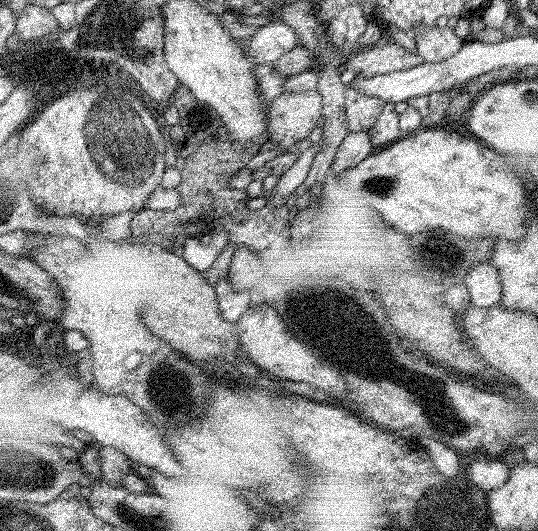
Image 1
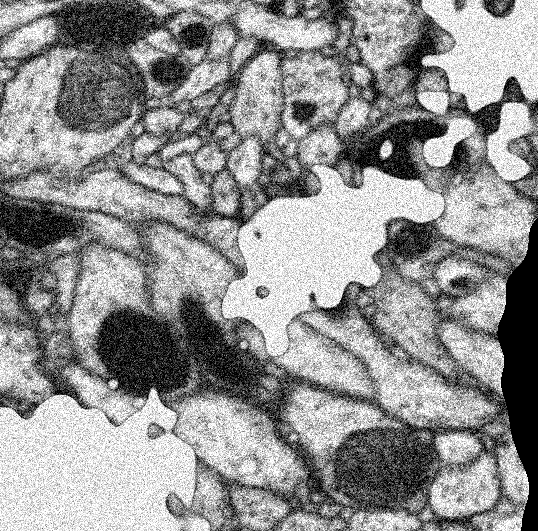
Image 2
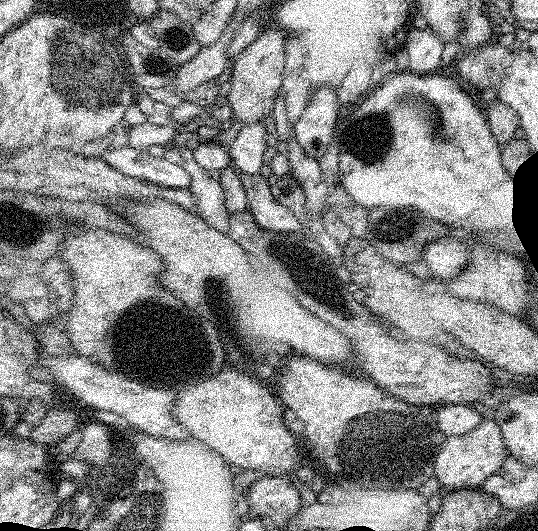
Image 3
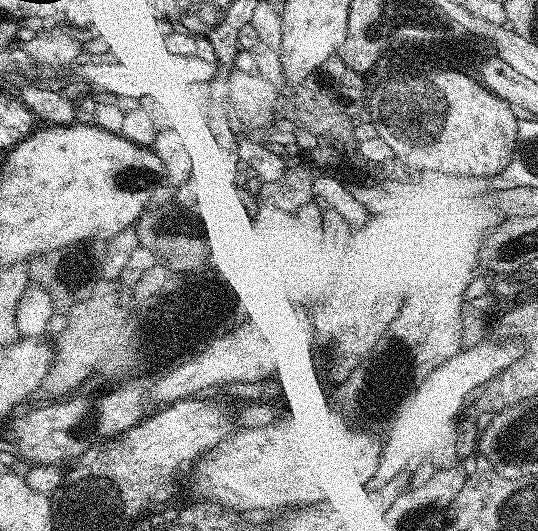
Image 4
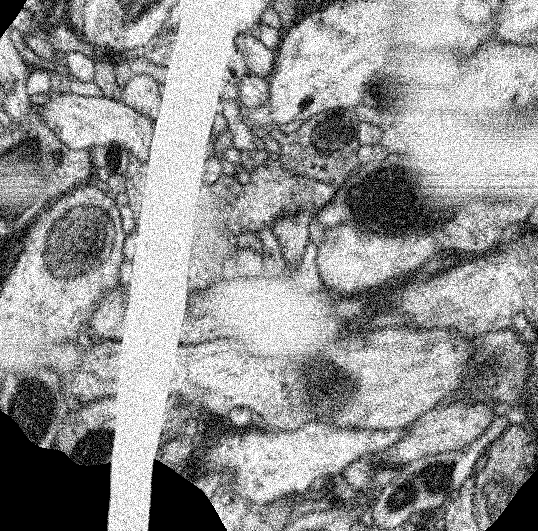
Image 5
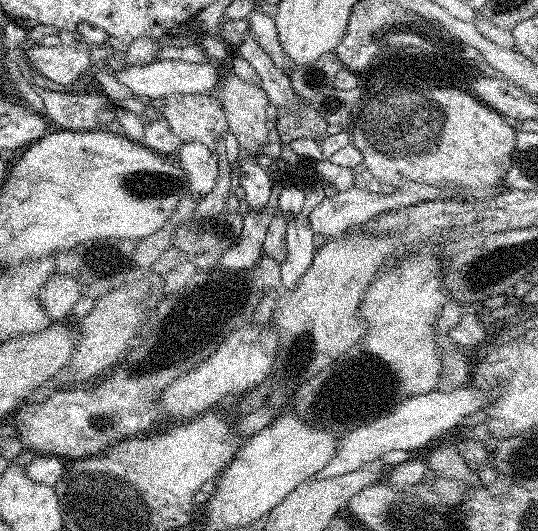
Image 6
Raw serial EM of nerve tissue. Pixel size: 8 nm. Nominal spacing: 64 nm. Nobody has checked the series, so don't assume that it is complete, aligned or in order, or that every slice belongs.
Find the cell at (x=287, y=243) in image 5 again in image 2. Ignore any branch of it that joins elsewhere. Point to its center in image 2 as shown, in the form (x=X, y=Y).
(x=225, y=193)

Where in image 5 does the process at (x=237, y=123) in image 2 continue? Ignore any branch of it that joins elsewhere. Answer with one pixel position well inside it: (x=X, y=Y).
(x=143, y=92)

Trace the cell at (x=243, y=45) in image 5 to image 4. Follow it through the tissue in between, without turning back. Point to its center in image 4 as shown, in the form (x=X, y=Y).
(x=138, y=130)

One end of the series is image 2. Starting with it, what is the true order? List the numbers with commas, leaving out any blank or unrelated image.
2, 3, 6, 4, 1, 5

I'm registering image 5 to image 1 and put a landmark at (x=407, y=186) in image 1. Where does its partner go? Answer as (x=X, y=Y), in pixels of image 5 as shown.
(x=324, y=82)

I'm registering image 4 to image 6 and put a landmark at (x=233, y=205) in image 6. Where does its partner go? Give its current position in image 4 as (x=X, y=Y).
(x=242, y=187)

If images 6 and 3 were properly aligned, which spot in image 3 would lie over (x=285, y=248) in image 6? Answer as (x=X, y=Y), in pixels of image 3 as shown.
(x=225, y=204)

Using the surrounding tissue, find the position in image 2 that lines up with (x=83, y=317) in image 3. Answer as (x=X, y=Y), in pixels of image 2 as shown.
(x=77, y=314)

